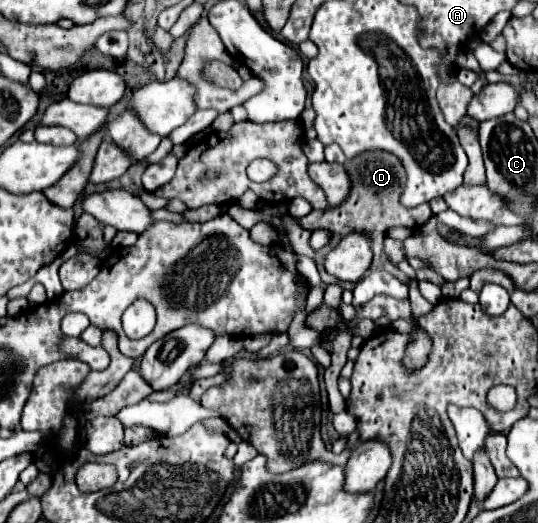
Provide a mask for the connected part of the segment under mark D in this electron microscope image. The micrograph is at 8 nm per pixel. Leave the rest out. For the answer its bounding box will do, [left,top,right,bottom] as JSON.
[300,152,432,316]

